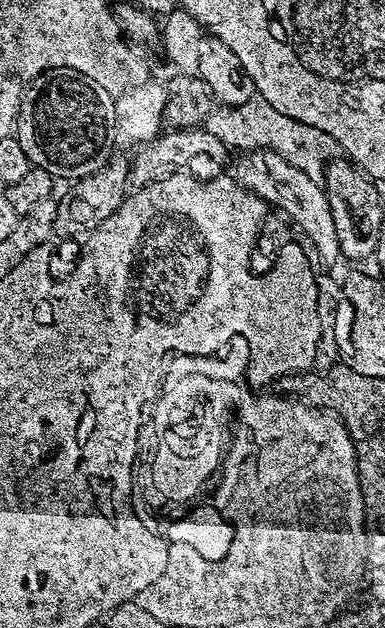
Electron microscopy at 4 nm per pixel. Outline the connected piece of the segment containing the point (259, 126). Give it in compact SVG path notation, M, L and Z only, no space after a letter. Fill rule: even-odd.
M260 98L248 100L234 108L218 107L206 118L203 128L219 138L219 142L223 142L229 150L269 149L280 158L286 159L291 166L305 160L305 124L275 110L266 100Z

